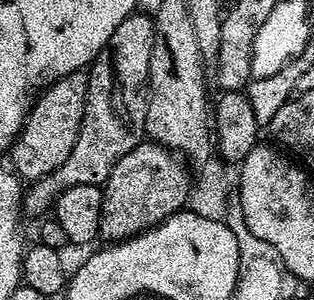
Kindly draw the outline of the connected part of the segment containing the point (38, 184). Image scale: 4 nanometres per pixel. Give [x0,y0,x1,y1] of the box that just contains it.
[22,52,141,215]

